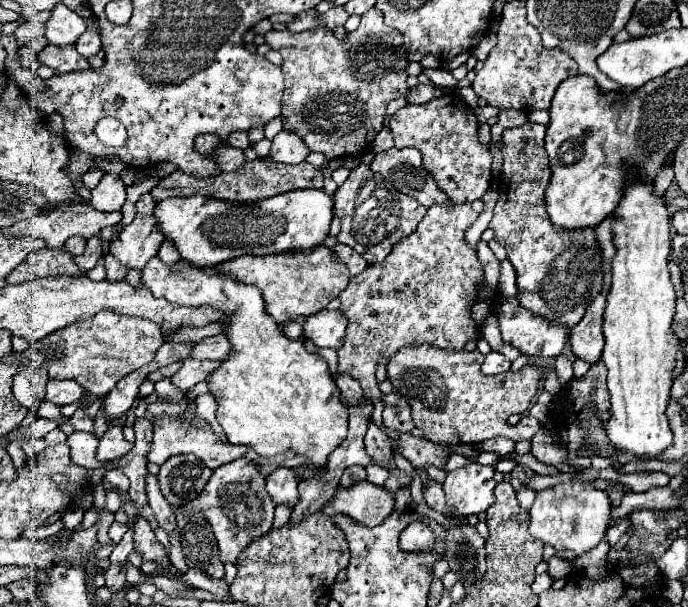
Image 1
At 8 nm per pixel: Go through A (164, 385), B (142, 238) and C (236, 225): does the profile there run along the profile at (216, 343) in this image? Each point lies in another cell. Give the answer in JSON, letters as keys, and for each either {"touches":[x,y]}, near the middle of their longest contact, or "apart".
{"A":"apart","B":"apart","C":"apart"}

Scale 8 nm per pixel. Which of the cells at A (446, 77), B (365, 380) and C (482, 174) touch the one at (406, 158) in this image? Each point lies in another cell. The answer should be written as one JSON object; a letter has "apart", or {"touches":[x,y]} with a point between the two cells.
{"A":"apart","B":{"touches":[443,204]},"C":{"touches":[427,170]}}

